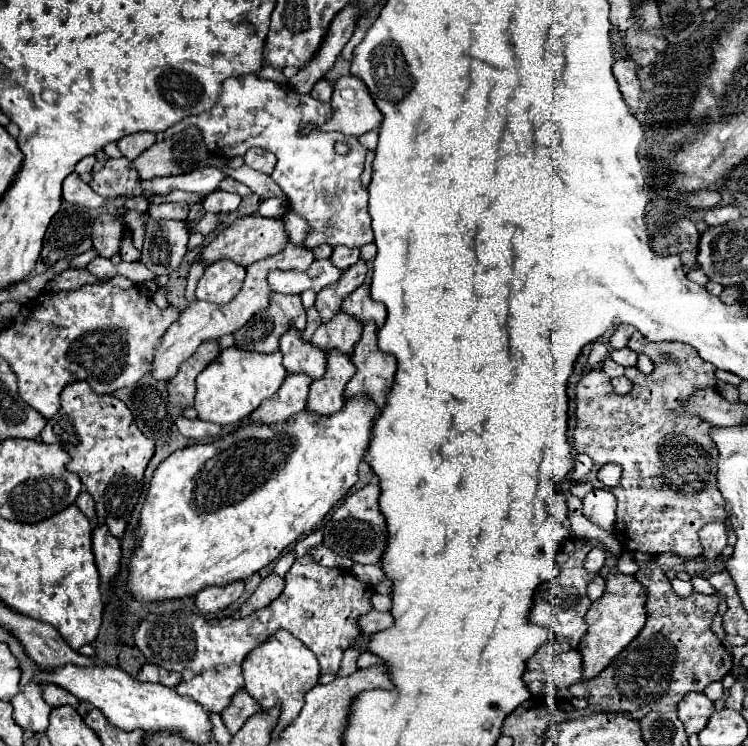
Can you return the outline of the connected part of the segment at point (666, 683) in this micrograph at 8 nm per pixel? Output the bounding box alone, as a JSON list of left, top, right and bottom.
[568,568,732,720]

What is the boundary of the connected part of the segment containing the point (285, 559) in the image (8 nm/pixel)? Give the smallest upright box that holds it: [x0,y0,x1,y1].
[274,550,296,576]

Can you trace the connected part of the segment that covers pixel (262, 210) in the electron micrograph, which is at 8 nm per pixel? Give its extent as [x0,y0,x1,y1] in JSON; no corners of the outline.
[258,198,289,218]

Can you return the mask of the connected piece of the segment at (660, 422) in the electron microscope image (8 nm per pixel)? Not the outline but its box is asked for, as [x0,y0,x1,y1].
[574,332,726,558]

